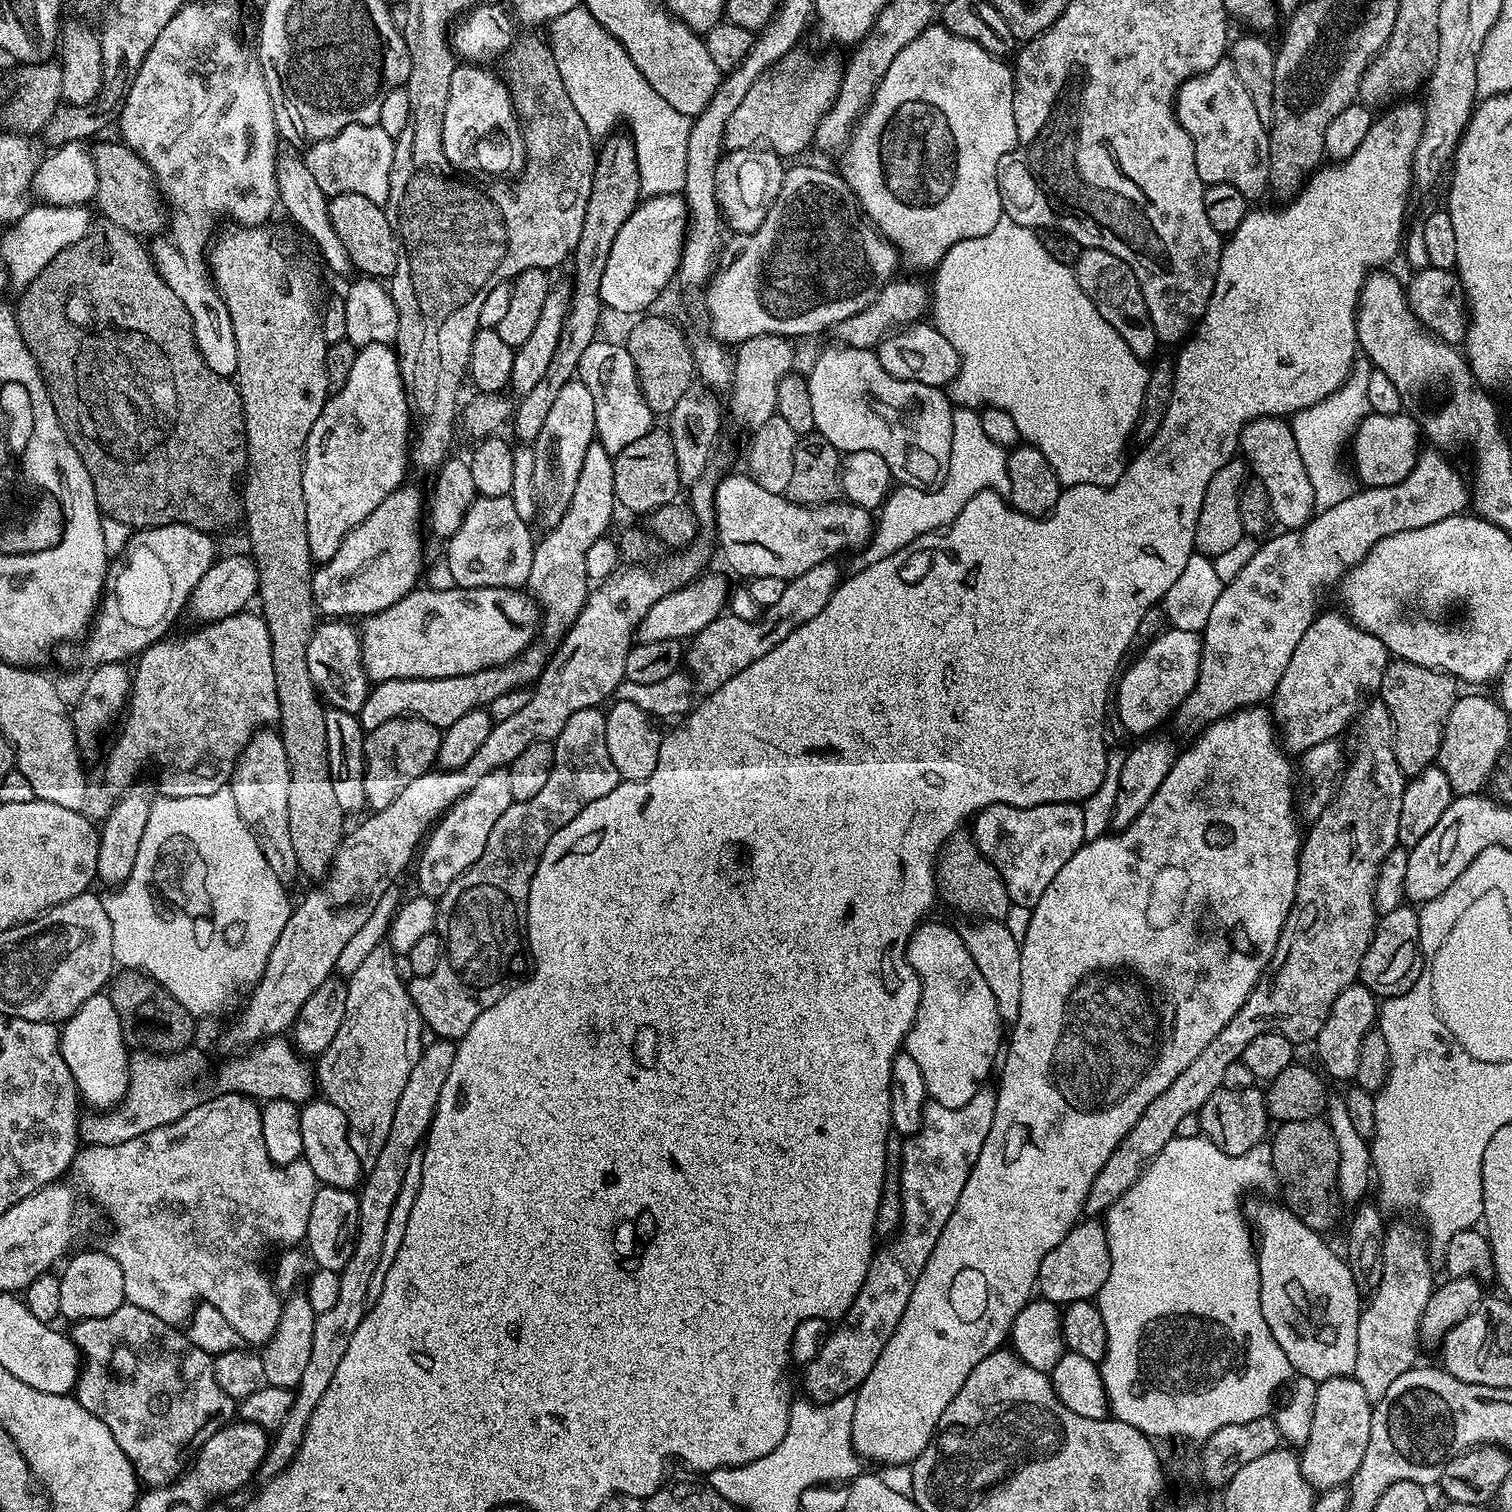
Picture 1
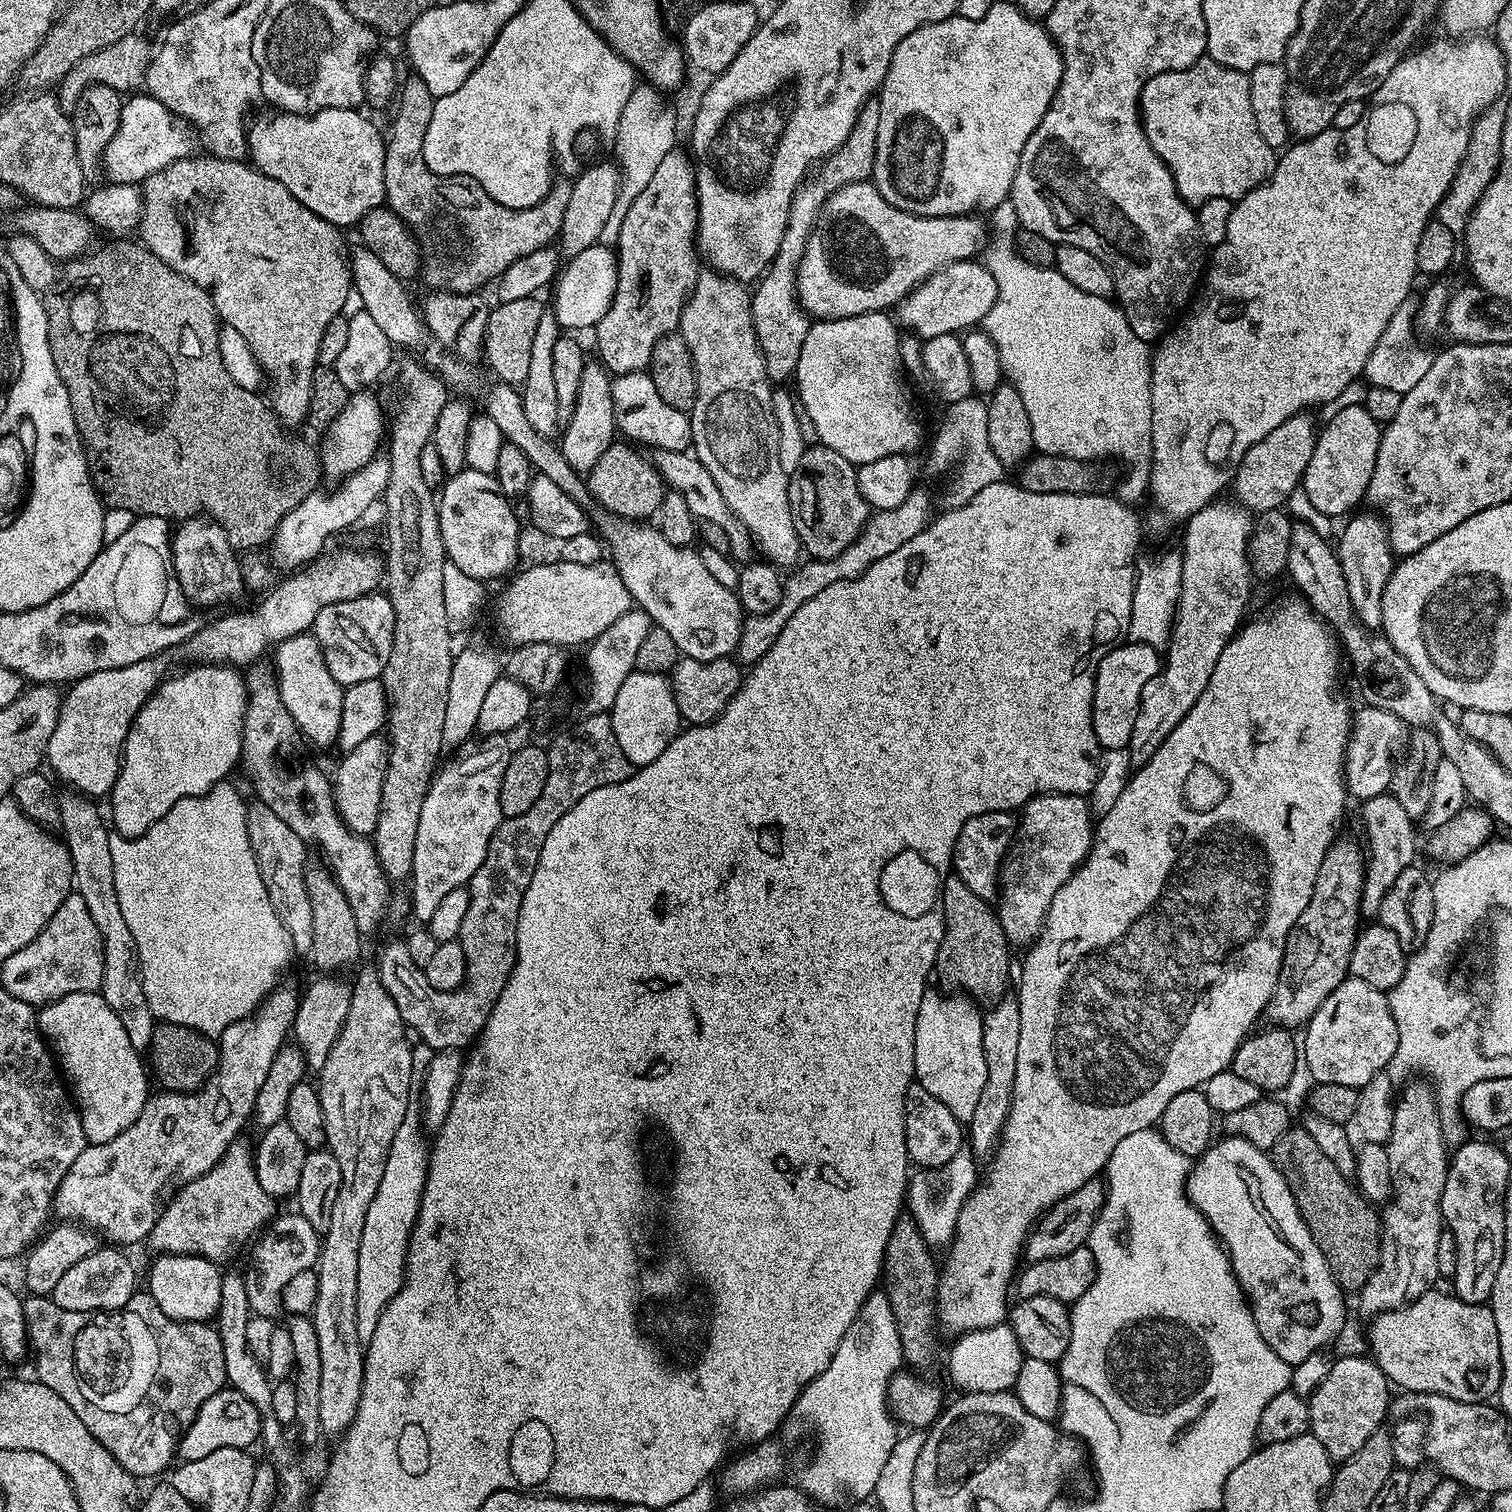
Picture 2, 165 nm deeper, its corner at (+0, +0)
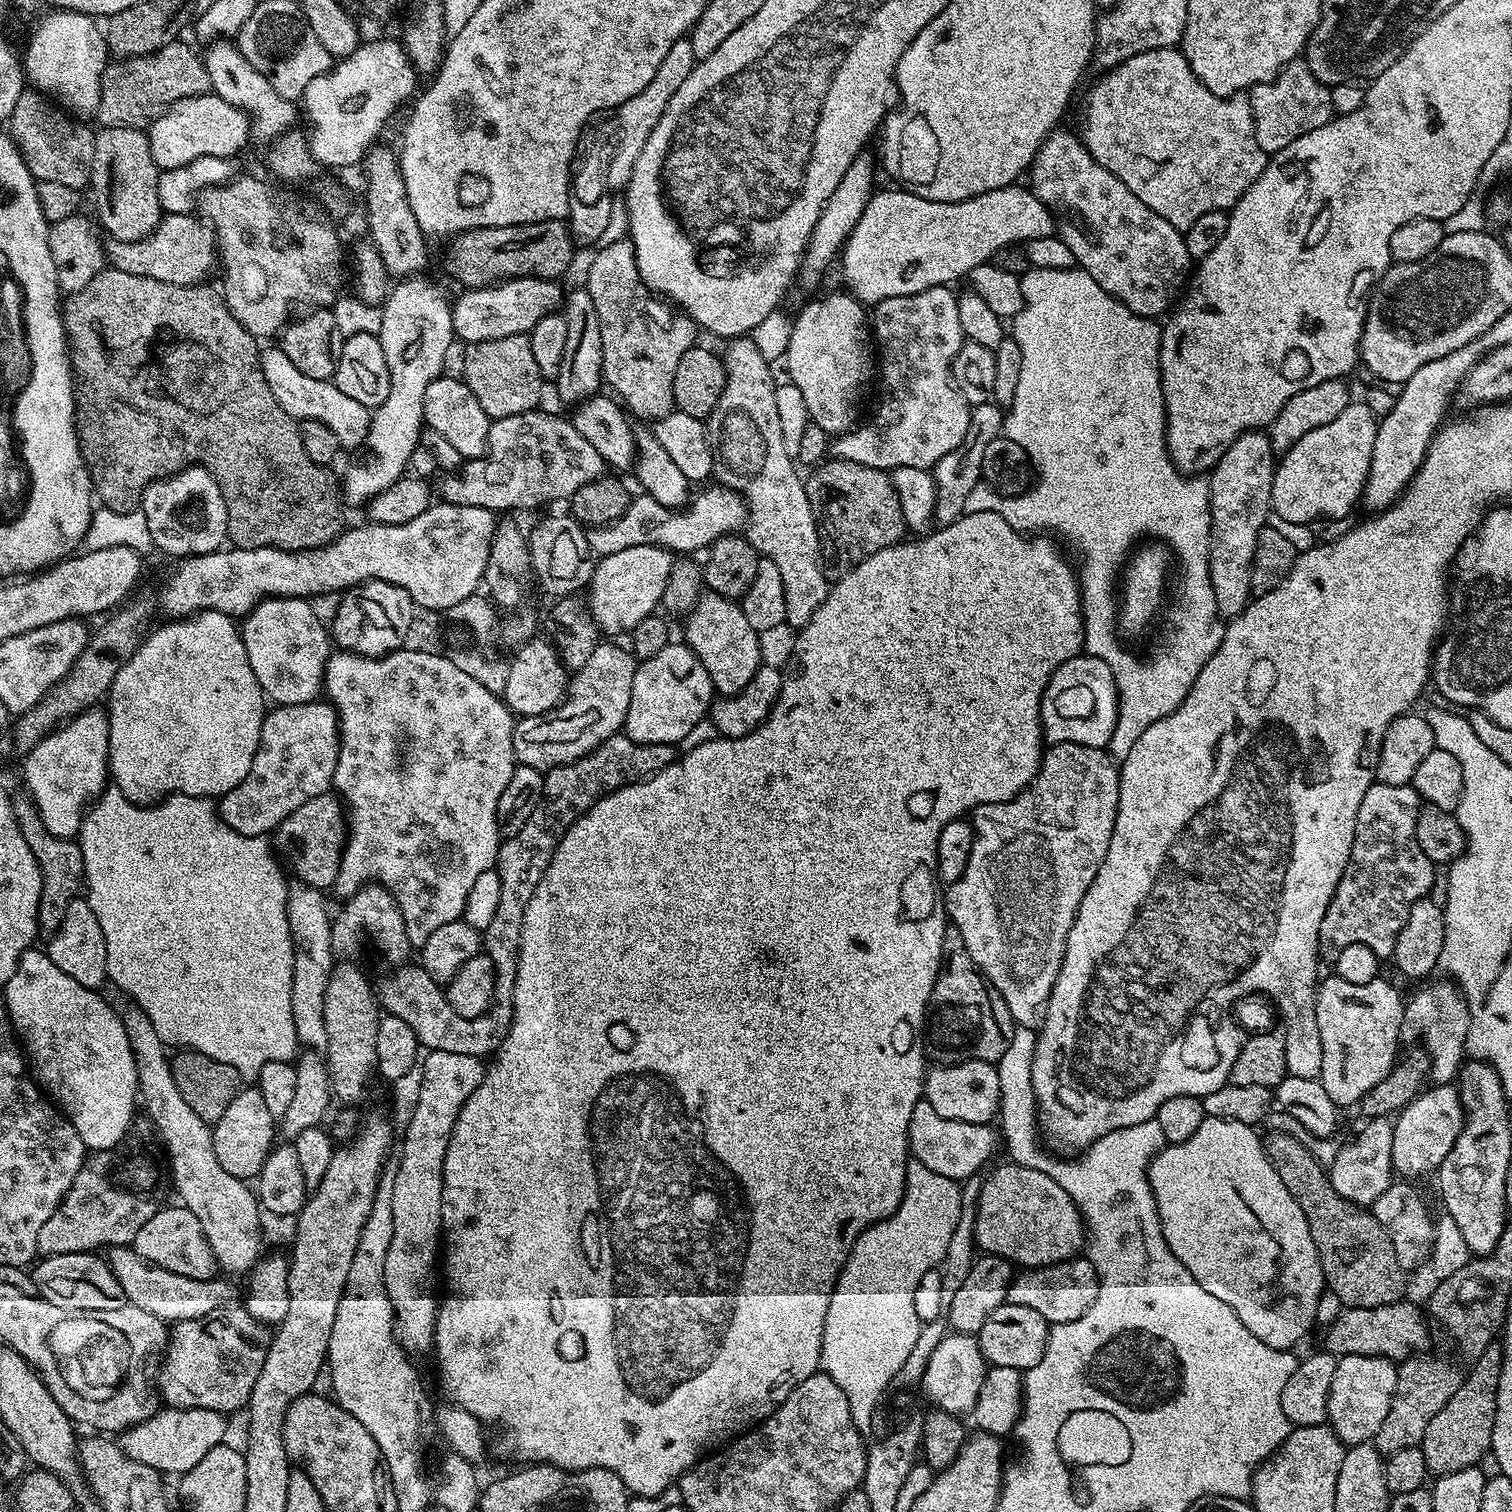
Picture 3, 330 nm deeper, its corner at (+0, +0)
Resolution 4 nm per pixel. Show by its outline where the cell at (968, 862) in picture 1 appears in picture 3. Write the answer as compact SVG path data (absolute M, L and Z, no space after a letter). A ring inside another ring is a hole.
M951 926L945 927L942 938L943 960L928 999L926 1017L926 1056L937 1065L961 1064L967 1060L981 1060L995 1064L1006 1054L1010 1038L1018 1027L1012 1019L1002 994L984 979L962 942L962 934Z

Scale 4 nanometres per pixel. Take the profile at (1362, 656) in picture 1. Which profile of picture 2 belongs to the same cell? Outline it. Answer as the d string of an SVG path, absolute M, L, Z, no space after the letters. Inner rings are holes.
M1372 510L1367 511L1357 511L1351 517L1353 520L1340 532L1340 541L1335 541L1334 551L1342 566L1342 578L1346 578L1346 594L1350 594L1356 619L1361 620L1365 628L1376 630L1381 627L1382 594L1386 590L1386 582L1390 582L1394 553L1383 516Z

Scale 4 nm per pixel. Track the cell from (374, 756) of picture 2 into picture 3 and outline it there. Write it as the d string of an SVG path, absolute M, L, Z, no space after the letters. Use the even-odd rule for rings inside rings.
M325 794L310 798L310 802L302 802L294 814L287 816L276 827L274 840L277 845L293 844L296 847L292 852L292 868L303 883L309 888L331 889L338 878L340 854L346 843L346 816L341 801L335 795Z

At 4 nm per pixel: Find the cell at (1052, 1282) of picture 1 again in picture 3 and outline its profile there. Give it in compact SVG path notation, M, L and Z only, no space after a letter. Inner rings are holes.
M1087 1258L1064 1260L1061 1264L1051 1264L1046 1268L1034 1268L1013 1275L1008 1285L1007 1303L1018 1306L1030 1306L1046 1318L1049 1325L1074 1322L1074 1318L1082 1318L1086 1310L1090 1310L1094 1298L1098 1298L1098 1270L1094 1270L1092 1261Z

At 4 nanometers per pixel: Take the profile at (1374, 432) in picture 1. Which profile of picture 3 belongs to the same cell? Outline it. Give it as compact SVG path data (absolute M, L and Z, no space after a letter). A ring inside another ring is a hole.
M1349 402L1346 406L1346 410L1342 410L1342 414L1338 414L1338 418L1334 418L1334 422L1326 422L1322 426L1310 430L1310 434L1298 438L1298 442L1294 442L1294 446L1290 446L1290 450L1279 457L1272 474L1271 511L1274 513L1275 519L1277 516L1278 519L1285 520L1285 522L1280 521L1285 525L1308 524L1311 520L1340 520L1343 516L1350 515L1352 507L1354 507L1355 504L1359 505L1361 503L1364 494L1364 483L1368 477L1368 471L1370 470L1370 454L1374 454L1374 434L1376 433L1377 423L1378 417L1374 415L1363 402Z

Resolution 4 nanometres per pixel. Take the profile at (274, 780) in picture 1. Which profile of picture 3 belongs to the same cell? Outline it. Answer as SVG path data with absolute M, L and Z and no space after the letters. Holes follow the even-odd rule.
M303 882L289 887L286 902L286 918L290 922L292 949L294 950L294 982L290 1010L294 1014L296 1039L308 1050L323 1050L326 1046L326 1017L323 1014L326 1002L326 982L334 967L332 950L333 917L328 917L325 893L318 888L309 888Z

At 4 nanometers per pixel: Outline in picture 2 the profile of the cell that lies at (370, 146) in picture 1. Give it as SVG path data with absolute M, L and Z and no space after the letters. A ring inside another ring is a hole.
M331 108L313 112L311 116L298 116L294 112L280 112L272 121L260 120L251 125L248 138L250 160L262 174L282 182L302 206L314 210L318 218L335 224L341 230L359 225L370 210L385 203L384 145L385 137L355 108Z

